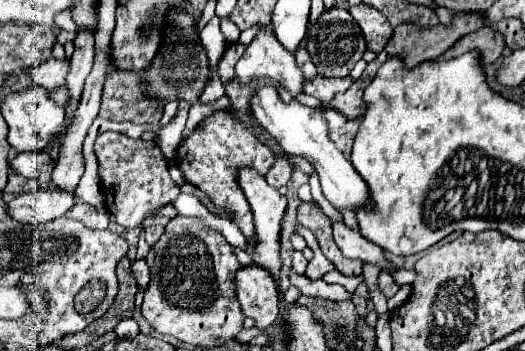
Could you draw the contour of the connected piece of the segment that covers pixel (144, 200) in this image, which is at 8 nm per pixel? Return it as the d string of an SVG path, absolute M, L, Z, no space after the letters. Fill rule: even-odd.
M102 133L94 143L98 161L100 185L106 197L106 209L116 217L116 223L126 229L136 229L146 217L152 217L180 195L180 187L170 179L168 163L152 141L130 139L120 133Z

